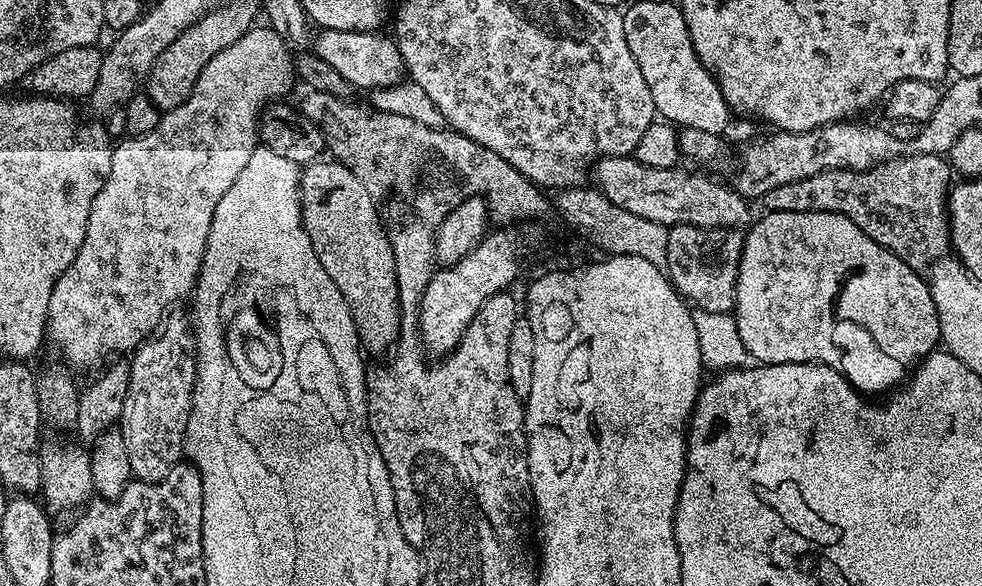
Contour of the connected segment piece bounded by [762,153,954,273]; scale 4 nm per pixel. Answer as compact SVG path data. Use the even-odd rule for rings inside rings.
M902 155L894 160L877 164L867 171L852 171L848 168L830 169L786 182L770 190L762 199L765 209L773 212L837 212L854 222L874 242L890 250L906 266L923 273L931 269L937 260L945 259L950 252L950 189L953 187L954 169L943 155Z

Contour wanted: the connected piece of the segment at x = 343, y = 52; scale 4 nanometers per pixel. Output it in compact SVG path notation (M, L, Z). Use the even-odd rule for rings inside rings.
M323 28L315 35L312 50L316 56L329 62L334 70L342 74L352 87L365 88L365 90L386 88L399 83L406 69L395 39L389 35L386 37L380 34L375 31L342 31Z

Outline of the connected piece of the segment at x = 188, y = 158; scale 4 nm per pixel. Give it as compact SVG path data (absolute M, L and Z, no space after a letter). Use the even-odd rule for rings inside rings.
M267 26L249 28L245 36L238 38L238 42L226 46L226 50L214 54L214 58L210 58L210 62L206 62L195 90L190 94L190 98L186 98L186 102L182 102L182 106L163 113L158 126L154 130L150 130L150 134L132 136L113 147L110 174L104 180L104 186L98 194L98 198L94 200L86 238L82 242L72 265L62 274L62 278L58 278L58 282L54 286L54 294L50 294L46 336L49 341L53 340L56 343L57 350L74 367L96 368L107 356L116 356L119 352L135 353L136 349L159 329L156 327L159 326L164 311L174 307L179 300L184 300L187 296L189 299L193 295L196 282L200 278L200 268L204 264L204 257L208 251L208 235L214 218L214 210L218 206L218 202L222 202L222 194L226 194L226 190L230 190L230 186L234 186L234 178L238 178L238 174L242 174L246 162L250 162L250 154L254 154L254 150L258 146L260 113L277 98L283 97L280 95L291 84L294 84L294 56L291 51L289 53L288 51L290 48L284 37L279 36L274 29Z

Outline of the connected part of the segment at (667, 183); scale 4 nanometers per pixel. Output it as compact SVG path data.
M607 156L601 159L594 168L594 180L597 180L599 191L618 207L624 207L628 211L641 215L656 223L665 226L673 224L696 224L699 228L723 228L733 230L739 224L747 225L749 201L739 195L735 187L719 184L716 180L707 180L704 176L691 176L683 172L683 167L675 168L651 168L640 164L632 156Z

